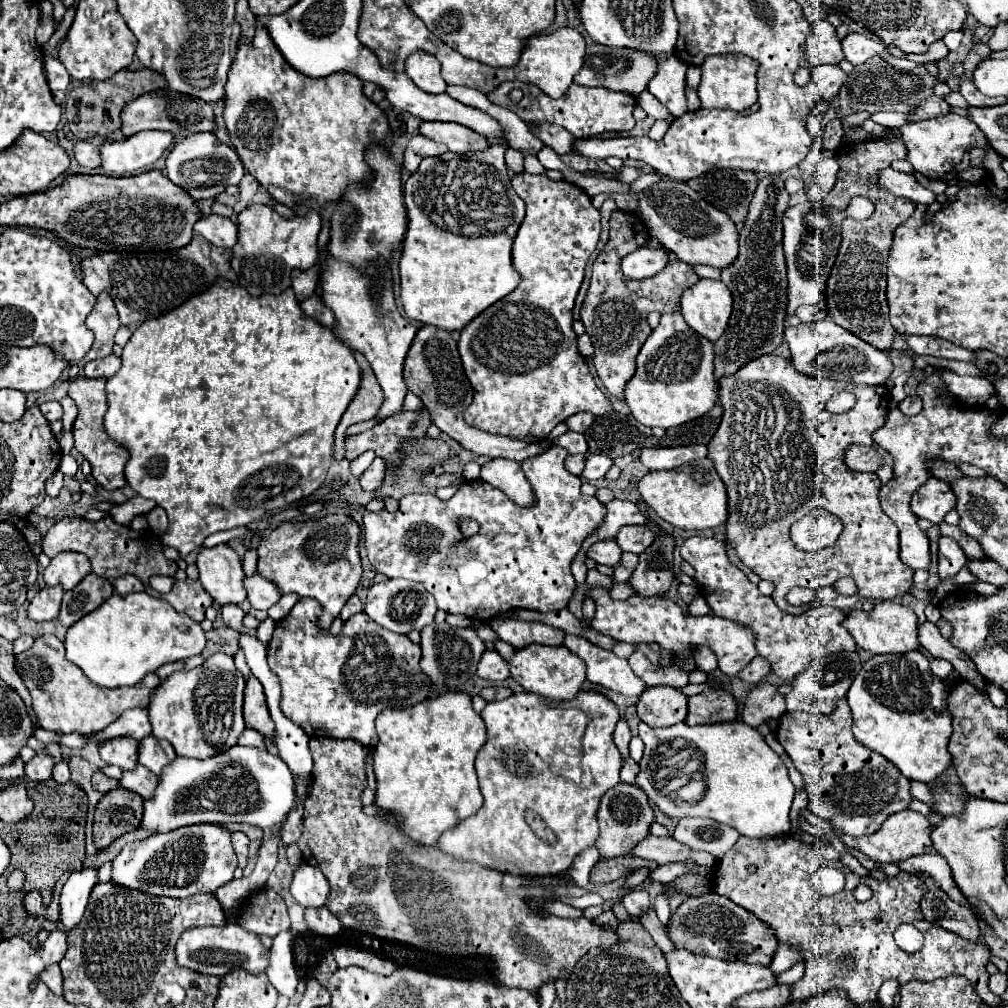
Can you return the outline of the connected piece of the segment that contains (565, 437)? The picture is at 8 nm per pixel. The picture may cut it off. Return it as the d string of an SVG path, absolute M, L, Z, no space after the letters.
M567 431L563 435L559 435L553 443L565 447L569 451L569 455L585 455L587 453L587 443L583 433L575 433L575 431Z

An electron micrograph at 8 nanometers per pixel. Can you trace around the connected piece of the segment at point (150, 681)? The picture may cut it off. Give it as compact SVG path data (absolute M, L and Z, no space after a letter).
M41 635L35 639L33 647L17 655L15 661L17 673L21 675L23 683L31 691L31 711L37 723L47 731L61 731L73 733L79 731L87 737L111 725L123 711L131 707L147 709L149 695L153 689L159 687L159 677L149 673L143 681L133 687L117 687L117 689L103 689L91 683L85 673L65 657L65 645L53 635Z

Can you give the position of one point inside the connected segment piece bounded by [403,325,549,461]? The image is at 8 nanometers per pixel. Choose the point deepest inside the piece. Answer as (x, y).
(433, 371)

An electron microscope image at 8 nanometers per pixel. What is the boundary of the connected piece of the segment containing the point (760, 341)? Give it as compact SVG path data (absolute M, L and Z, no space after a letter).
M765 175L759 179L755 189L753 201L749 205L749 221L745 221L743 229L739 231L739 257L735 263L721 271L721 281L729 287L733 295L733 315L729 319L729 327L725 333L715 341L715 383L719 379L737 373L749 361L773 353L783 343L783 321L785 321L785 307L787 307L787 269L785 269L785 255L783 255L783 213L789 207L789 193L783 185L779 175Z

